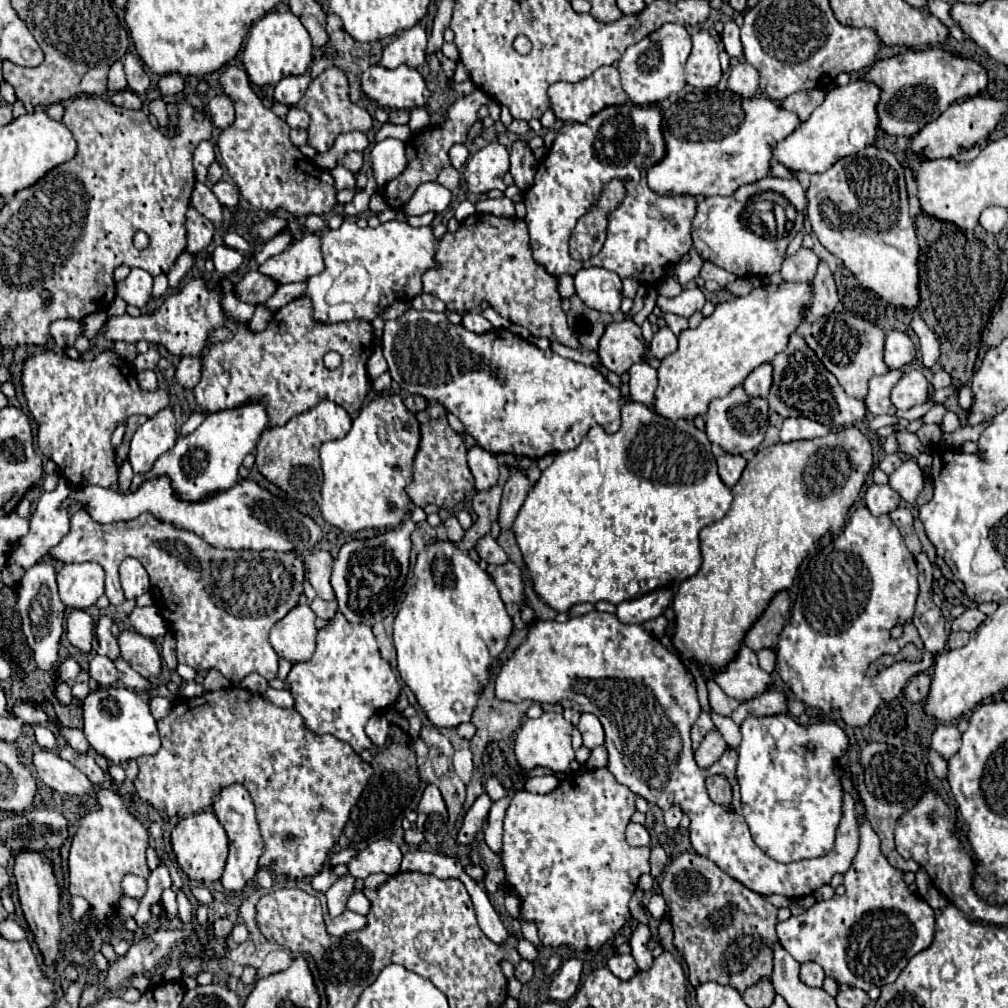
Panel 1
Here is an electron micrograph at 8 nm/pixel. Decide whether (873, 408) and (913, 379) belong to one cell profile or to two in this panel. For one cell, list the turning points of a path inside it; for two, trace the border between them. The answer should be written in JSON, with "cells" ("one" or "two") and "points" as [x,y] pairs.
{"cells":"two","points":[[896,411],[895,405],[890,399],[890,393],[893,386],[902,377],[902,369]]}

